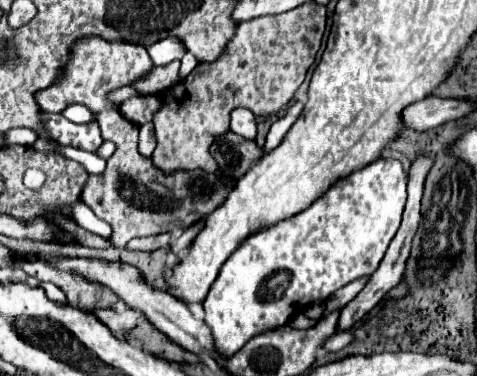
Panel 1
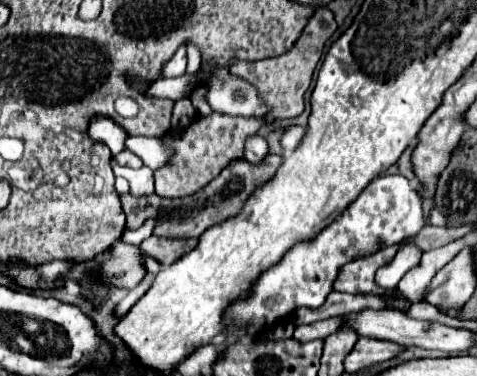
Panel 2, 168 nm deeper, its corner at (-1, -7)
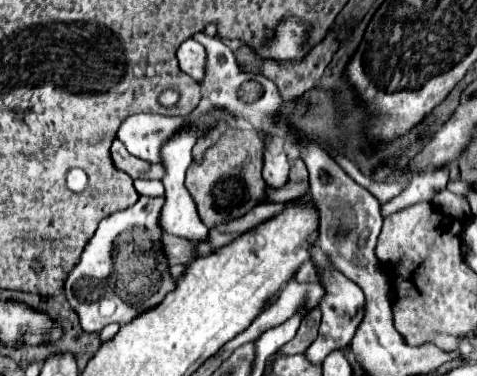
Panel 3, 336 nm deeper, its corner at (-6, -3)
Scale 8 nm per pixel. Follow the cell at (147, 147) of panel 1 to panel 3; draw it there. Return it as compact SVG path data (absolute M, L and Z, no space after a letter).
M140 197L134 207L116 211L102 219L94 237L84 247L80 261L66 277L64 293L70 307L78 313L80 325L86 333L100 333L110 323L126 325L134 315L156 307L166 293L174 291L176 281L172 279L164 255L164 231L158 223L162 207L162 197Z

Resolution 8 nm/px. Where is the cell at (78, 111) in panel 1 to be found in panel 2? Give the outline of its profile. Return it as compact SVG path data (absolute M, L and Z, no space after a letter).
M93 119L93 121L89 121L87 135L89 135L89 139L93 143L107 145L111 149L111 155L117 155L123 149L123 141L127 137L127 133L109 119Z

